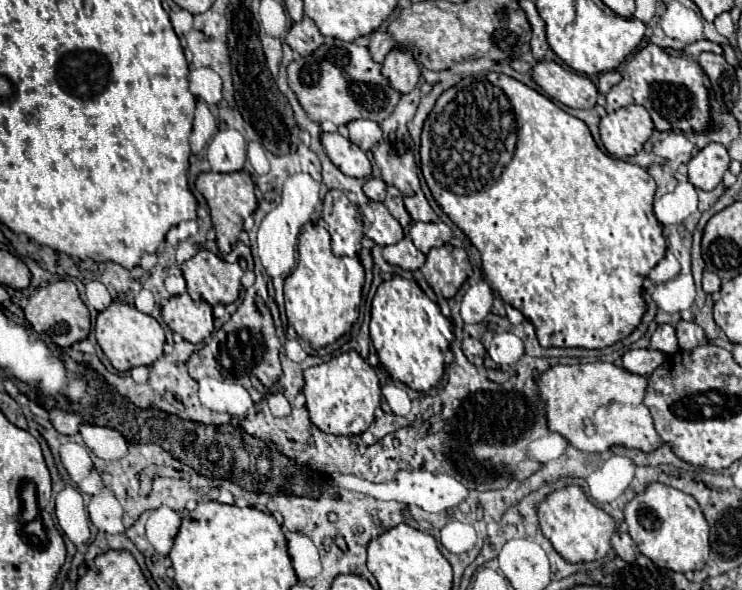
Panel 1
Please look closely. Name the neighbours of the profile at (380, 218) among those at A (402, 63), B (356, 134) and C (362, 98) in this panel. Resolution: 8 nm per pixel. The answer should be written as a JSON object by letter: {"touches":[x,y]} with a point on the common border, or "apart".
{"A":"apart","B":"apart","C":"apart"}

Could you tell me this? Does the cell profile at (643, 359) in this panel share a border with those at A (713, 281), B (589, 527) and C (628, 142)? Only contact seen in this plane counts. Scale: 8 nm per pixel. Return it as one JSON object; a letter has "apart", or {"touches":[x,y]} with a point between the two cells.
{"A":"apart","B":"apart","C":"apart"}

